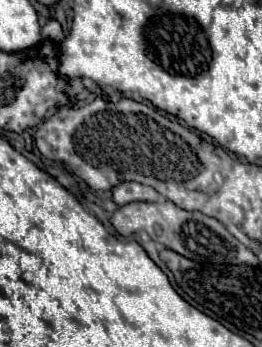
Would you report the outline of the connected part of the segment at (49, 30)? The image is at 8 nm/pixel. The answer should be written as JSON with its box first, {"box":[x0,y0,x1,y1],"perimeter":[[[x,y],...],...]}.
{"box":[43,19,65,43],"perimeter":[[[51,19],[51,21],[43,27],[43,39],[49,39],[49,41],[53,41],[53,43],[61,43],[63,37],[65,37],[65,35],[63,35],[63,29],[61,29],[59,21]]]}

